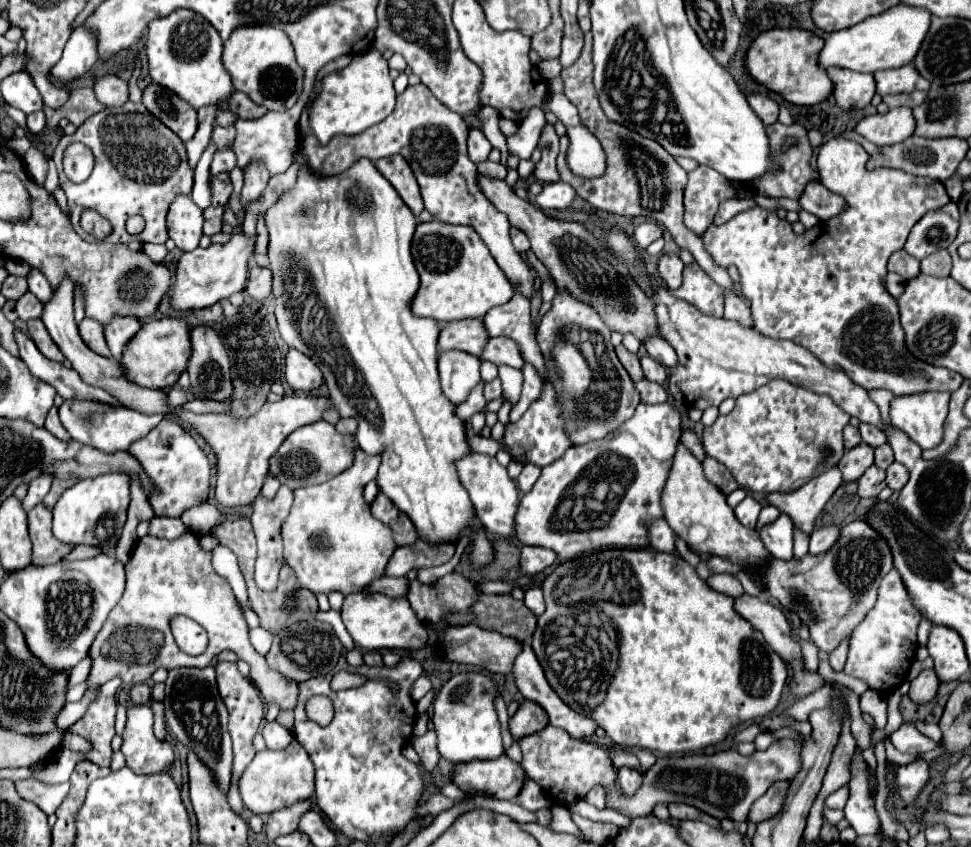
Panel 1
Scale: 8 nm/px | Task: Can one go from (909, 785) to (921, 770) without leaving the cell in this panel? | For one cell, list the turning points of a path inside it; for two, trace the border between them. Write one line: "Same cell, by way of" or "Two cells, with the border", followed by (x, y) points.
Same cell, by way of (915, 778)

